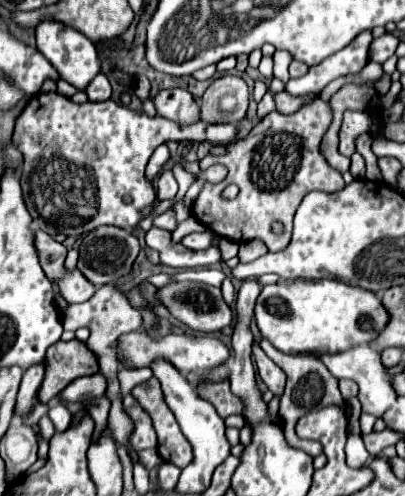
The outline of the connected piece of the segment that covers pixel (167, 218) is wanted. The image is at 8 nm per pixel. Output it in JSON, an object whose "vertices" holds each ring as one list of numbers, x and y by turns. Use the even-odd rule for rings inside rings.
{"vertices":[[166,210,162,216,154,218,154,226,156,228,162,228,162,230,168,230,168,232,174,232,176,226,178,226,178,222,174,218,174,212,172,210]]}

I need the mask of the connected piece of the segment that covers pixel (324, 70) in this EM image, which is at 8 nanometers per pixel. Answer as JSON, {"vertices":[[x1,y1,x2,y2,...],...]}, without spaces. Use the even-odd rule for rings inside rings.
{"vertices":[[364,30,360,32,350,46,338,50,330,58,322,60,316,66,310,66,310,70,300,78,290,78,286,82,286,90,294,96,302,94,318,94,318,90,324,90,332,80,360,72,368,64,368,48,372,42,372,32]]}

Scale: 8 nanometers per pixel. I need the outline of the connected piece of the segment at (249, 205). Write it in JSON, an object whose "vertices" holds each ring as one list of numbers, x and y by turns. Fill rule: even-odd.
{"vertices":[[314,100,312,104,290,116,272,110,254,126,254,130,250,130,248,136,226,144,226,154,206,156,204,160,200,160,200,170,210,168,212,164,224,164,228,168,228,176,220,184,204,182,198,198,192,204,192,216,222,238,234,242,262,240,270,252,284,250,290,242,292,218,302,198,312,190,338,192,346,186,342,174,330,168,320,154,320,142,330,122,332,110,324,100],[268,166,272,166,272,172,266,172],[252,170,256,182,252,178],[228,184,236,184,240,188,240,194,232,202,220,198,220,192],[274,220,284,224,284,234,276,236,270,232]]}

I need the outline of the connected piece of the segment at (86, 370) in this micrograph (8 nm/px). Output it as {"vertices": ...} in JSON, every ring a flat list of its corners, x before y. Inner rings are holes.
{"vertices":[[80,340,56,342,46,352,46,376,40,390,40,402,48,404,58,396,72,380,80,376,92,376,100,370,96,354]]}

